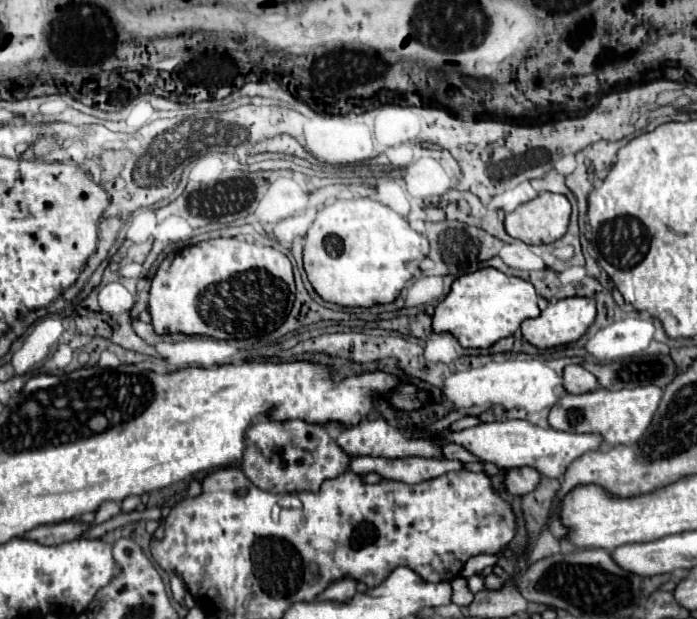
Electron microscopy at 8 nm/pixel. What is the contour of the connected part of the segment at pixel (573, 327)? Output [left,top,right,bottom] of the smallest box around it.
[521,297,597,349]

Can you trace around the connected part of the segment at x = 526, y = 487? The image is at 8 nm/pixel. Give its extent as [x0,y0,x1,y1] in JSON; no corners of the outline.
[503,467,541,495]

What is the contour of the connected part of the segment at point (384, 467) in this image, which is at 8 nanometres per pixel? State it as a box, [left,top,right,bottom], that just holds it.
[351,457,461,483]

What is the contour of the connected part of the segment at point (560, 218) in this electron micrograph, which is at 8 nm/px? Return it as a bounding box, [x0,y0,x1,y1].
[505,193,571,243]

